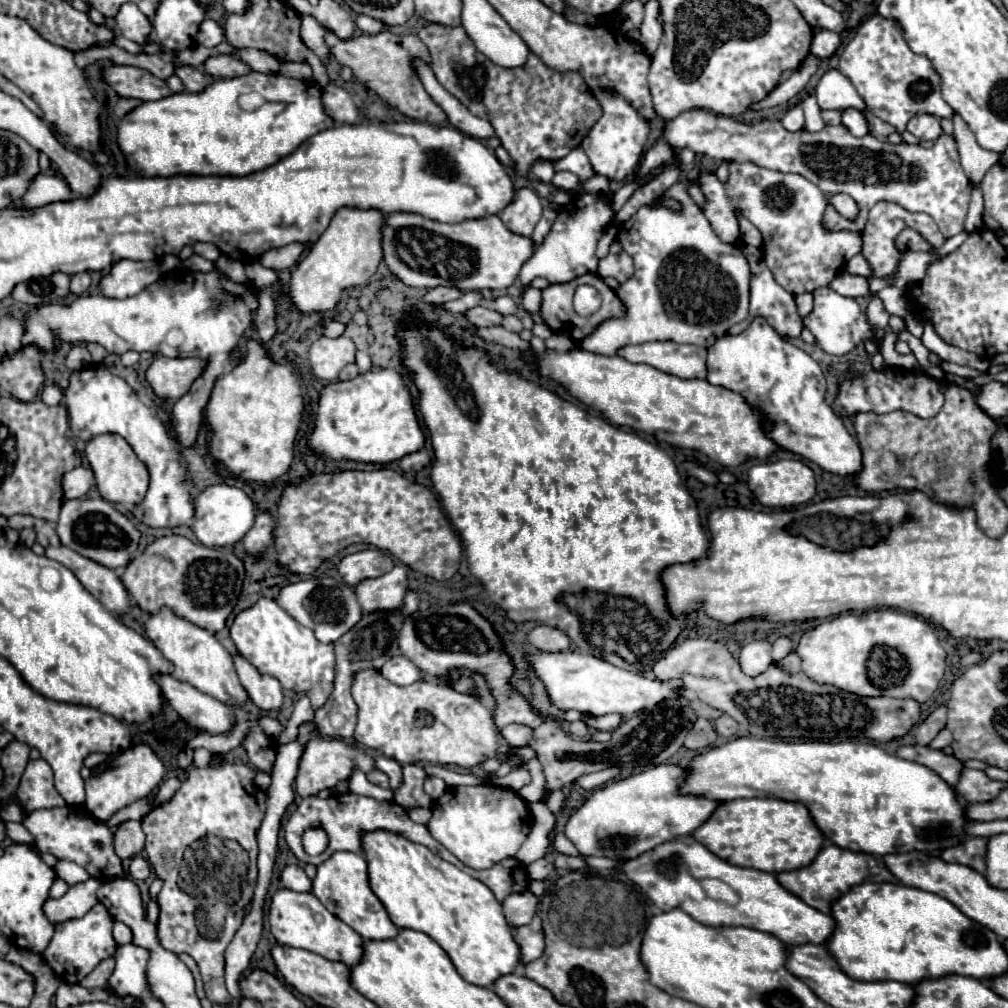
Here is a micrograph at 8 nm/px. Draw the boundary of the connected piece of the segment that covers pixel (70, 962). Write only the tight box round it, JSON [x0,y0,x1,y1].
[42,902,118,984]

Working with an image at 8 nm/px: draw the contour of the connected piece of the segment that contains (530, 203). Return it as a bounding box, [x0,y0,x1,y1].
[500,188,542,236]

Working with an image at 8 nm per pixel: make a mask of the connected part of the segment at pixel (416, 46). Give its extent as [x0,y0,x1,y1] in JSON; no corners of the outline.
[326,30,446,124]

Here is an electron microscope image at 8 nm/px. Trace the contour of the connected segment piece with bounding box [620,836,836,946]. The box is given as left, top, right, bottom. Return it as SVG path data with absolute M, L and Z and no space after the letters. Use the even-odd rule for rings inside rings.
M692 836L676 838L674 842L660 844L652 852L646 852L634 860L626 860L620 870L632 882L636 882L660 910L668 912L680 908L704 926L746 926L752 930L768 932L788 946L826 944L836 928L836 922L830 914L808 908L808 904L804 904L804 900L800 900L798 896L792 896L792 892L788 892L774 874L728 864ZM704 878L718 878L728 882L738 892L740 902L736 906L726 906L708 898L700 886L700 880Z

